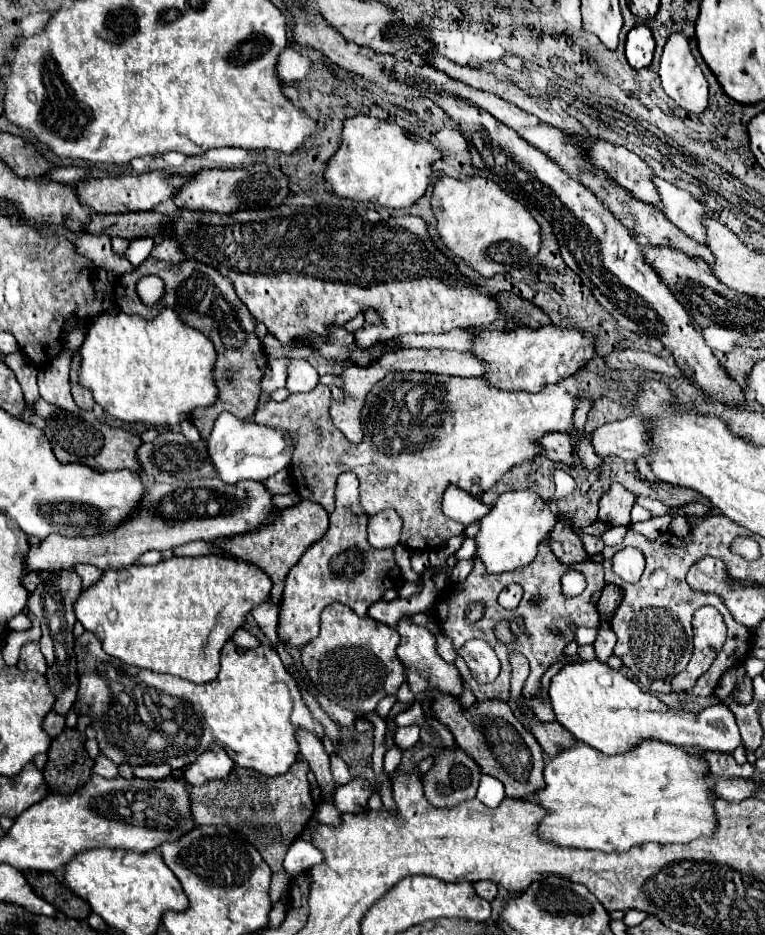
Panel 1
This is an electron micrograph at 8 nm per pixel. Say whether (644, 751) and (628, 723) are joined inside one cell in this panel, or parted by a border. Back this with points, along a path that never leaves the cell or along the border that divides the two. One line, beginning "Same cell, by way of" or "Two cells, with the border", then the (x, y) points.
Two cells, with the border (598, 750), (606, 755), (624, 754), (640, 741), (644, 741), (644, 739), (657, 739), (658, 741), (668, 742), (670, 745), (684, 749)

